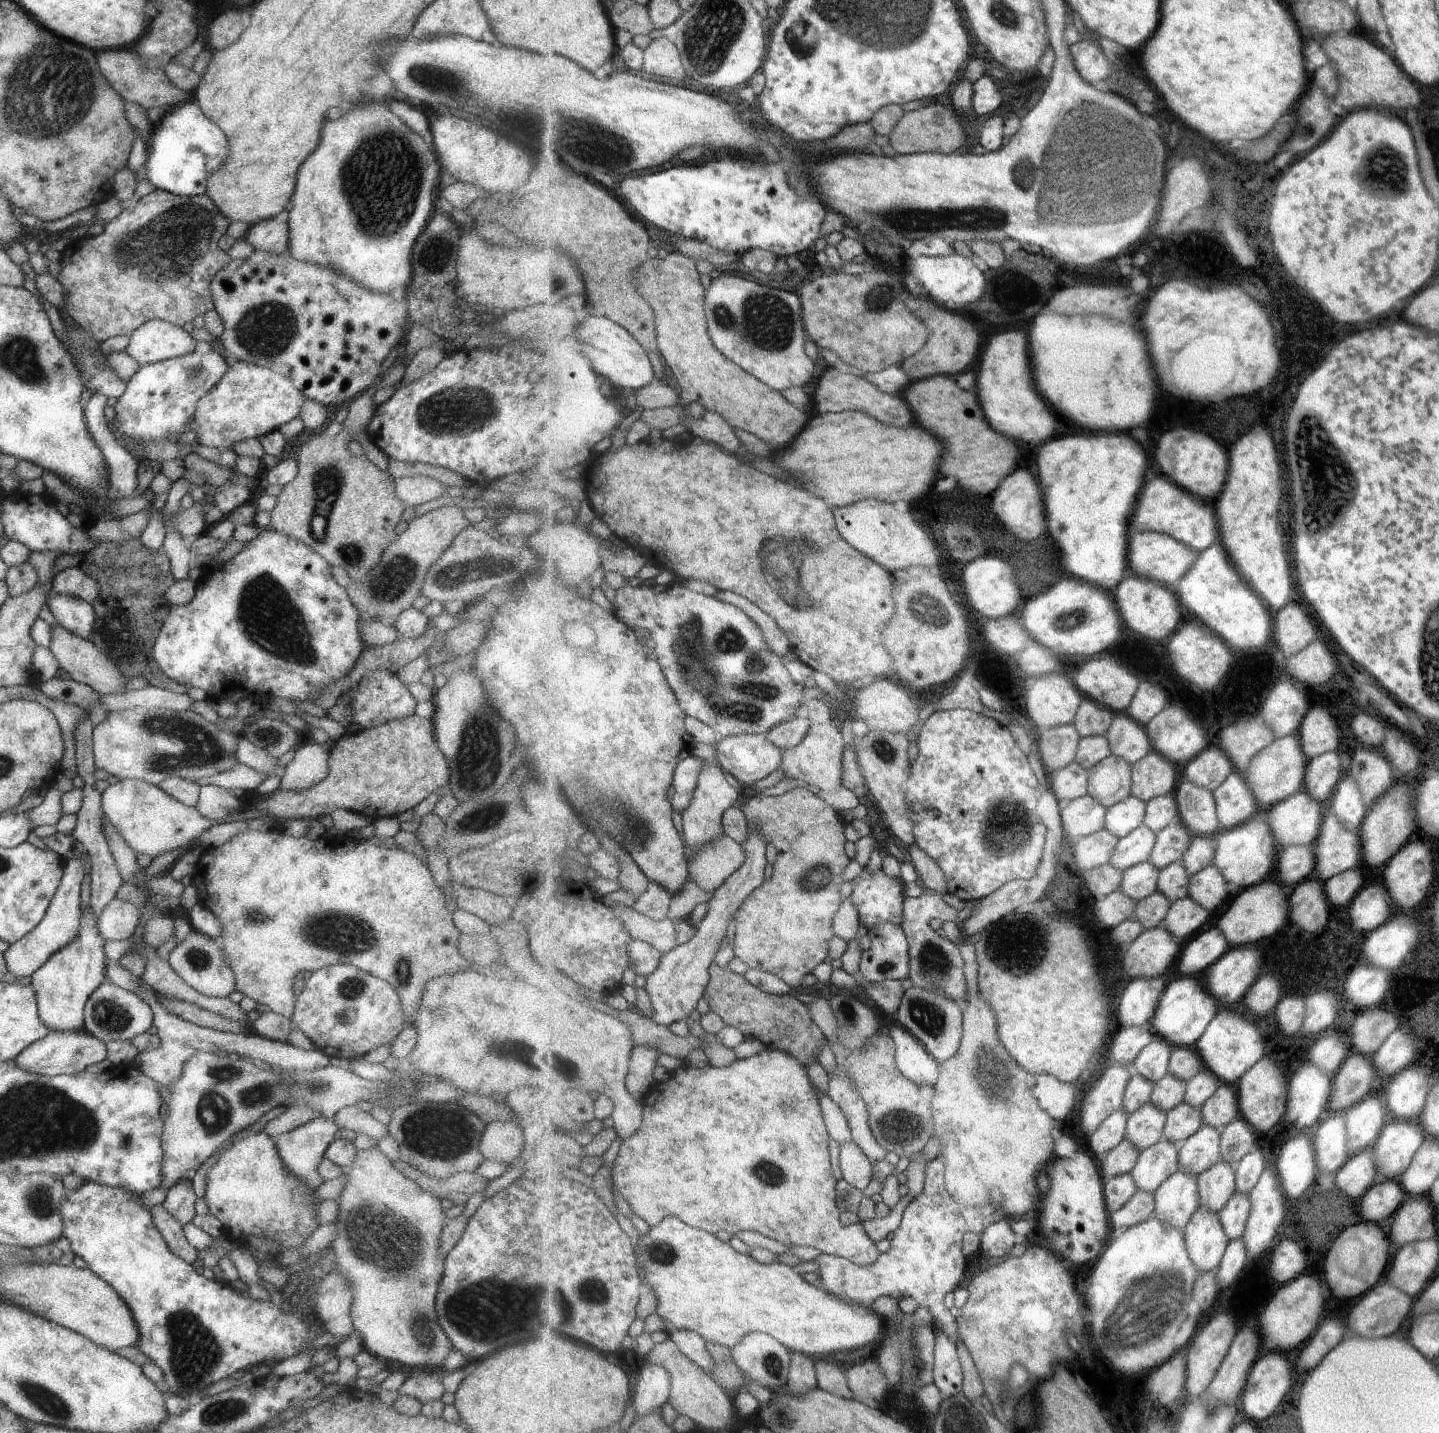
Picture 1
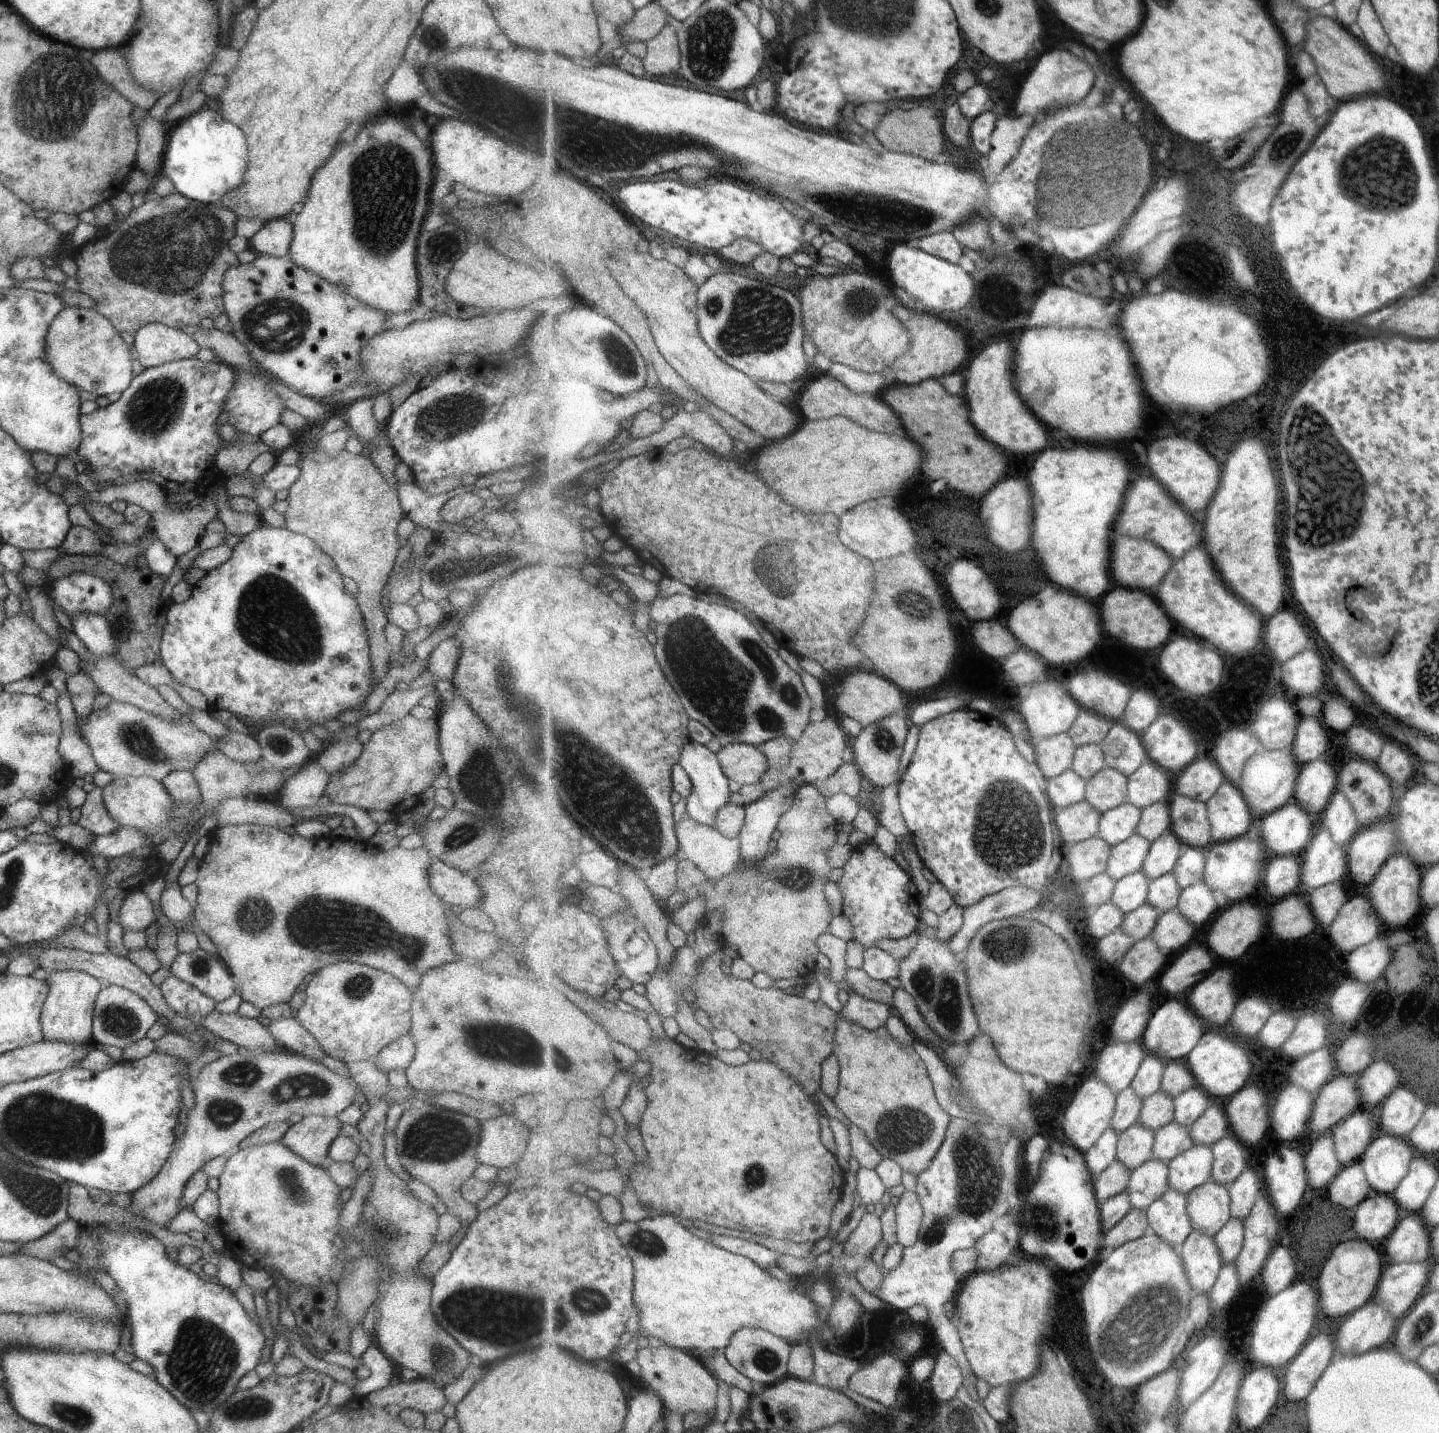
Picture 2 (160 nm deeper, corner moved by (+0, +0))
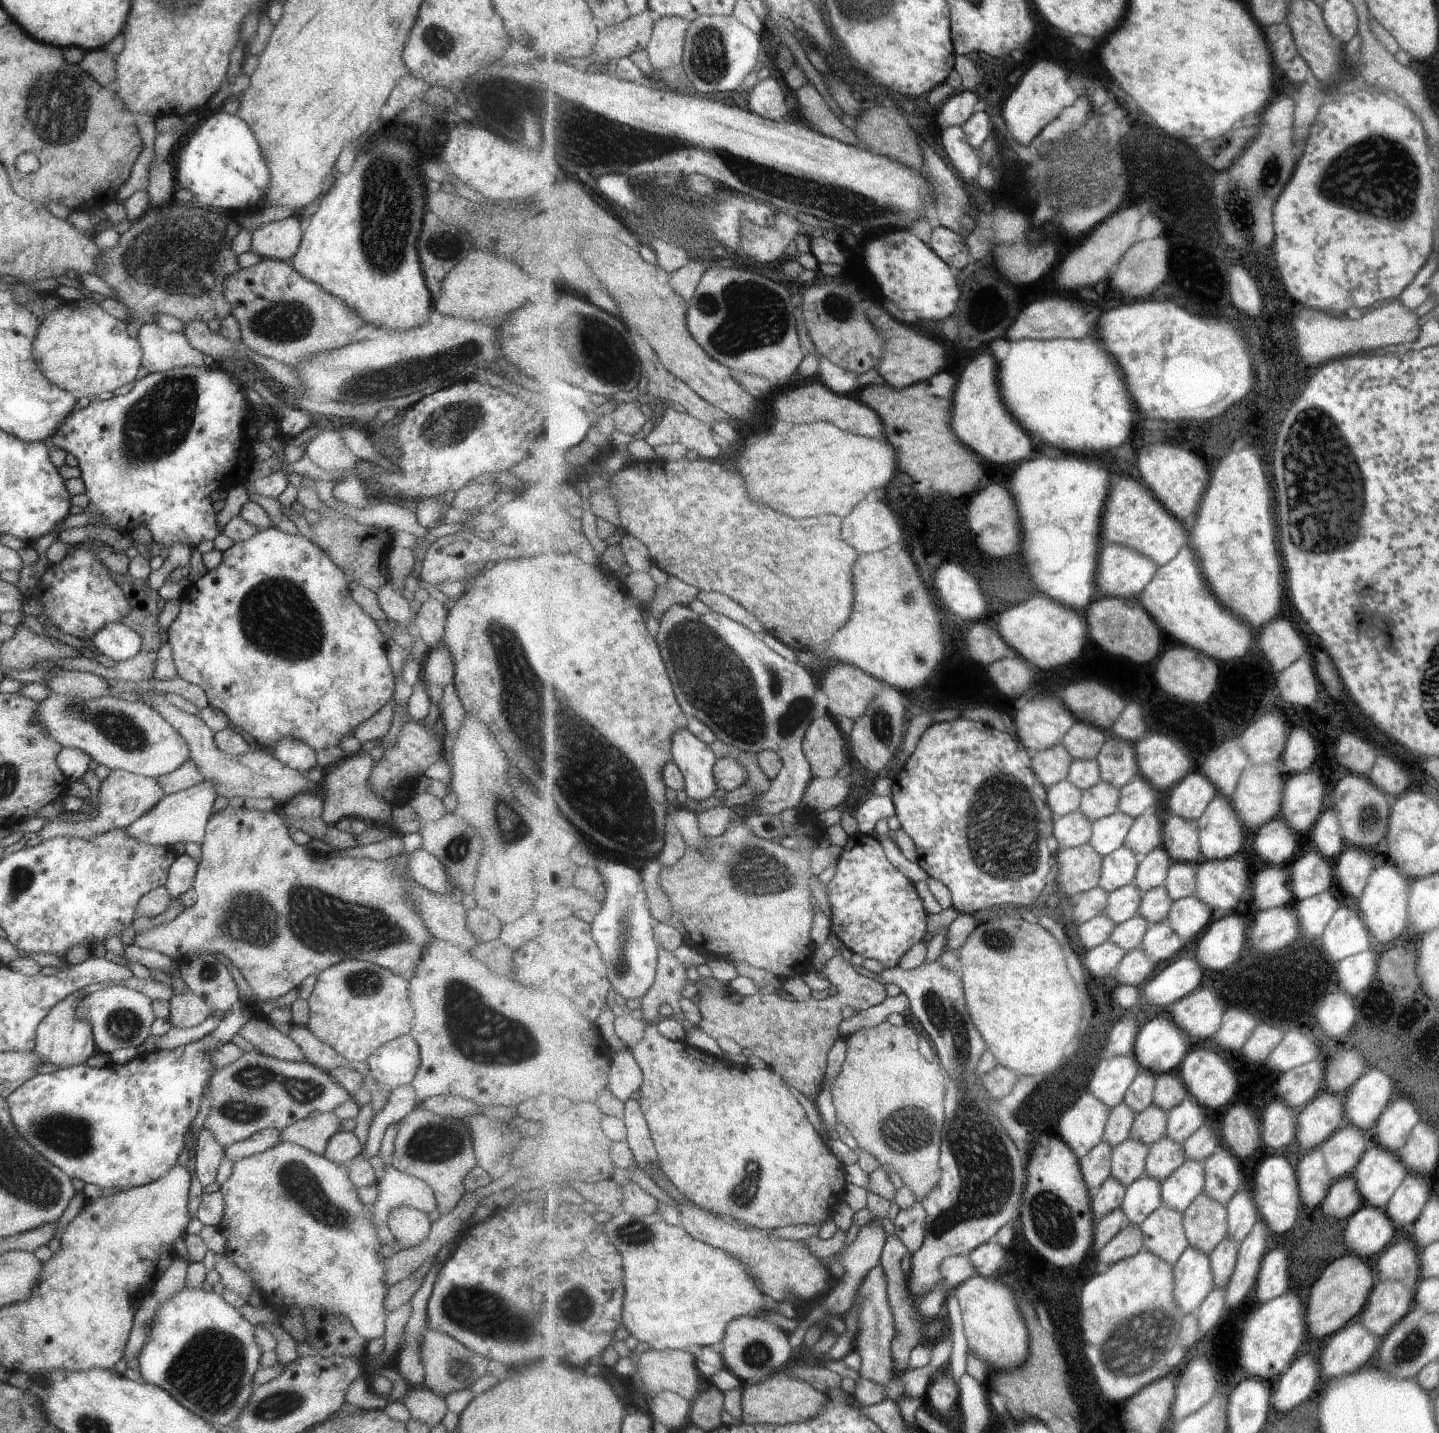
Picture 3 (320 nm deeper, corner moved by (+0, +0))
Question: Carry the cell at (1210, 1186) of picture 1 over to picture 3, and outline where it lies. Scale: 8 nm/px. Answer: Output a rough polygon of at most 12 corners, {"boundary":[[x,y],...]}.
{"boundary":[[1202,1193],[1184,1214],[1189,1245],[1210,1256],[1228,1206]]}

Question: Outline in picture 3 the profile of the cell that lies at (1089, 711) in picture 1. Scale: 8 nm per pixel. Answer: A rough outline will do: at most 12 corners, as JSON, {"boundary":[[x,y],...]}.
{"boundary":[[1077,719],[1062,744],[1074,760],[1099,757],[1110,732]]}

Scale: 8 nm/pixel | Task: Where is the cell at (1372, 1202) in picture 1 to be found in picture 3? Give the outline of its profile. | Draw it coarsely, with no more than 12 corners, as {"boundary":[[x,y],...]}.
{"boundary":[[1384,1210],[1348,1217],[1343,1241],[1359,1258],[1381,1253],[1395,1234]]}

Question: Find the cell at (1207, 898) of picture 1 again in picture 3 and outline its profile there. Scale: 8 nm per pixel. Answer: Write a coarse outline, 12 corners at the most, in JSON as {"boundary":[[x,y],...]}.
{"boundary":[[1194,895],[1175,901],[1167,922],[1187,943],[1215,917]]}

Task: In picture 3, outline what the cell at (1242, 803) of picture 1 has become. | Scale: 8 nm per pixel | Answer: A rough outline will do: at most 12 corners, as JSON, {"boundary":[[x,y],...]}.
{"boundary":[[1219,793],[1198,822],[1208,860],[1243,848],[1245,824]]}

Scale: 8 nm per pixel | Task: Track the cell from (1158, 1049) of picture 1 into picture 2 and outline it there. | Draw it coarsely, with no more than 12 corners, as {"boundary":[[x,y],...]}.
{"boundary":[[1146,1056],[1132,1083],[1145,1100],[1161,1091],[1166,1062]]}

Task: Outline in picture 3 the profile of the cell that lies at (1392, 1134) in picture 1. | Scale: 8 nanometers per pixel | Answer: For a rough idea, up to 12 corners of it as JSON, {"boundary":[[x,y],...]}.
{"boundary":[[1391,1150],[1363,1152],[1351,1176],[1384,1210],[1407,1173]]}

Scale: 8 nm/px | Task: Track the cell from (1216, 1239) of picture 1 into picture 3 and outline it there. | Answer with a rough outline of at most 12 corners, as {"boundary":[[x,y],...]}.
{"boundary":[[1195,1246],[1175,1266],[1175,1300],[1196,1314],[1217,1287],[1211,1258]]}

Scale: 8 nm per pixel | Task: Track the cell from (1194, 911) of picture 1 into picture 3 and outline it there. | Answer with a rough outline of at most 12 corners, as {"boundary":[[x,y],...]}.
{"boundary":[[1167,921],[1151,925],[1139,948],[1156,964],[1183,950]]}

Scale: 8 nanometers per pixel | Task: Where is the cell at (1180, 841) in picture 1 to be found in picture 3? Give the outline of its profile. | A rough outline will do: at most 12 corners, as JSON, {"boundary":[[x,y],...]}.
{"boundary":[[1166,848],[1141,858],[1136,886],[1166,887],[1174,863]]}

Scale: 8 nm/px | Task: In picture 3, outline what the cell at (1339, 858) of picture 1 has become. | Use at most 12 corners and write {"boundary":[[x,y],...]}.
{"boundary":[[1311,848],[1293,864],[1295,902],[1329,891],[1333,860]]}

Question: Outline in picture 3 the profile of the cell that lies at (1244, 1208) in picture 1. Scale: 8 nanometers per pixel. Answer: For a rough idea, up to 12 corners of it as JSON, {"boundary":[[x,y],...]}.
{"boundary":[[1227,1236],[1214,1252],[1215,1284],[1225,1288],[1236,1270],[1240,1245]]}

